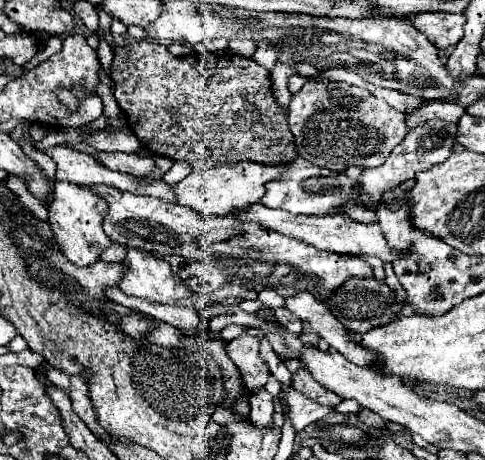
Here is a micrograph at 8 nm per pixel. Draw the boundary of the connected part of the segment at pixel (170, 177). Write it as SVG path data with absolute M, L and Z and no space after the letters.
M173 161L173 167L167 171L163 181L168 185L177 185L177 181L187 177L187 173L191 173L191 165L187 161Z

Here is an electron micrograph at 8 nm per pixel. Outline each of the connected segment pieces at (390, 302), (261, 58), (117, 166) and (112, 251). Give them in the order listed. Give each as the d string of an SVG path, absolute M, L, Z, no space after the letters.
M375 275L345 281L341 289L333 291L327 297L327 305L331 313L335 313L335 317L339 317L339 321L343 321L343 325L347 325L347 329L355 333L367 333L375 327L387 325L395 321L399 317L399 309L403 309L403 301L397 299L397 293L385 281L379 281Z
M267 39L257 41L257 51L255 51L253 59L259 61L259 65L263 65L267 71L273 71L275 61L277 61L277 49Z
M95 153L95 157L105 167L131 175L147 175L151 173L151 169L155 169L151 157L139 157L135 153Z
M111 243L103 253L101 259L103 261L115 261L115 263L123 263L123 253L127 253L129 245L119 245L119 243Z

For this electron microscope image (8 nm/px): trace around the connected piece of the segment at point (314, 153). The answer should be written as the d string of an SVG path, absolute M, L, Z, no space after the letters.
M305 83L293 97L287 113L289 129L295 135L297 155L311 165L327 167L331 171L345 171L349 165L377 167L391 149L399 145L407 127L403 113L389 107L383 99L373 97L367 89L353 87L349 83Z

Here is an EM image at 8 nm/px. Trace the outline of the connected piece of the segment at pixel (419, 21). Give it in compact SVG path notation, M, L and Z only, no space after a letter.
M419 13L411 15L411 23L421 29L435 47L445 49L463 37L465 17L453 13Z

